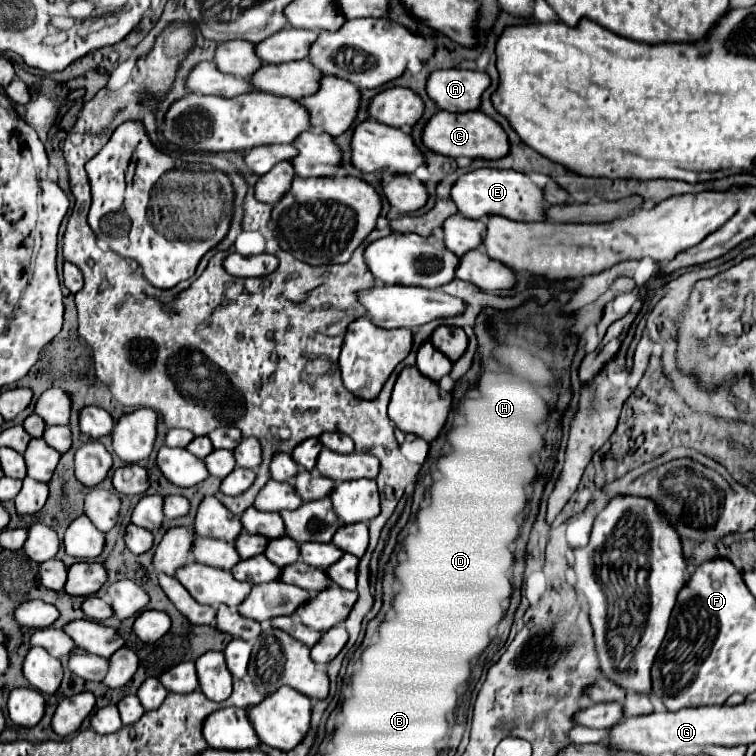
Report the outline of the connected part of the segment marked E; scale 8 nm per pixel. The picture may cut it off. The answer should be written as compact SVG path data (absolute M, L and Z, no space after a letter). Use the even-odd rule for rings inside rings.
M475 169L459 177L453 185L451 197L459 213L467 219L481 219L489 215L501 215L513 221L547 221L547 207L543 201L543 191L523 173L513 169Z

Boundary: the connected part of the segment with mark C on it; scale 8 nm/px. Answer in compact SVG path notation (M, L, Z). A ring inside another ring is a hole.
M437 111L423 129L423 145L435 153L447 157L469 159L501 159L509 155L509 137L505 129L483 111L469 111L465 115L453 115L449 111Z

